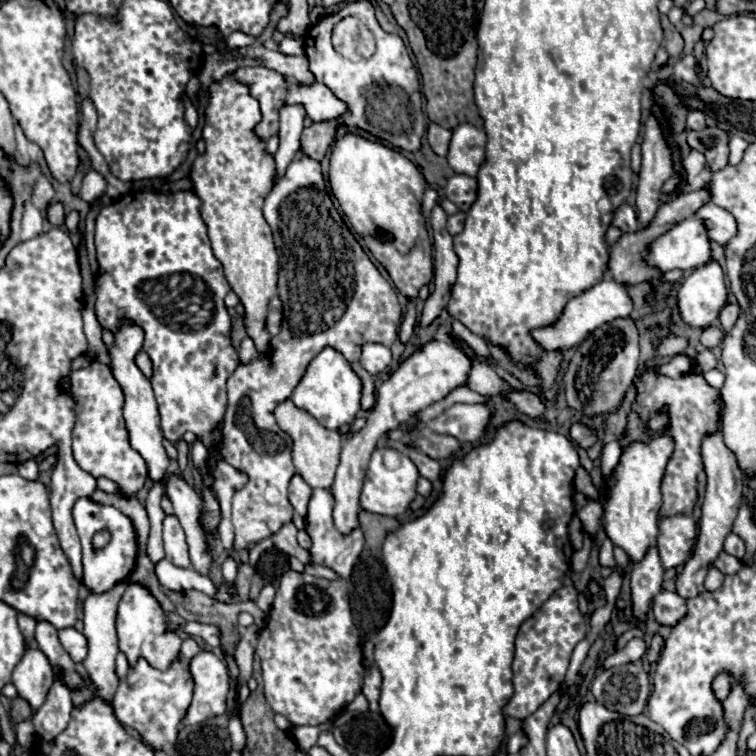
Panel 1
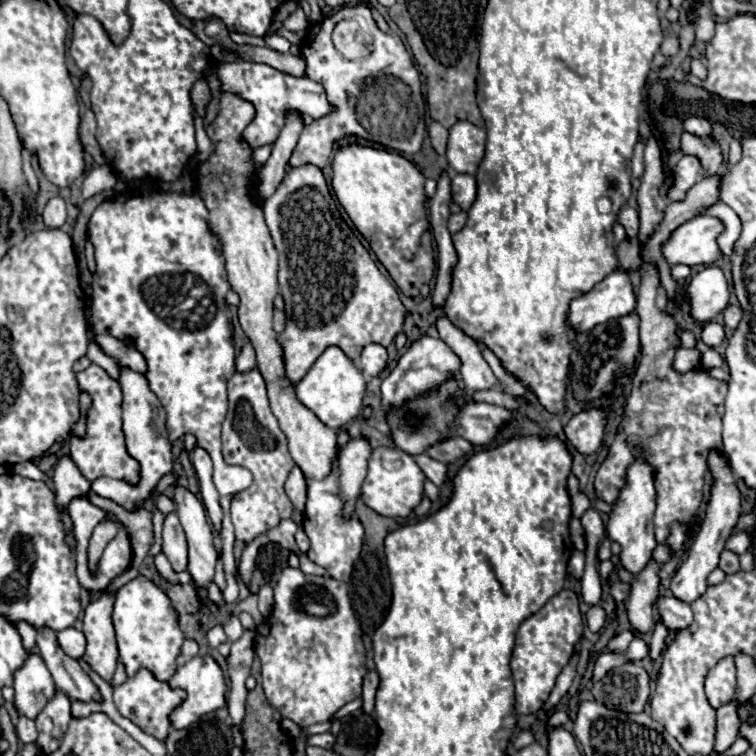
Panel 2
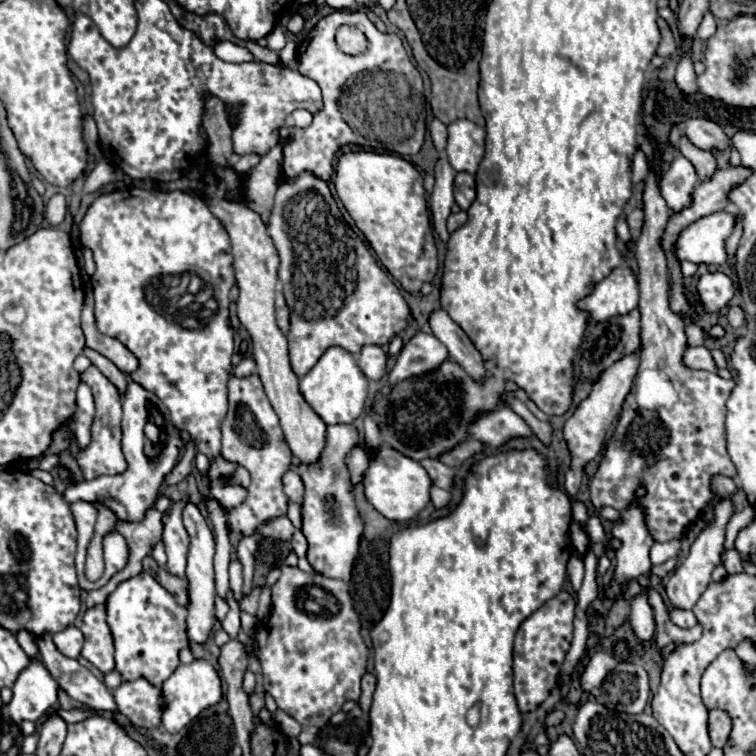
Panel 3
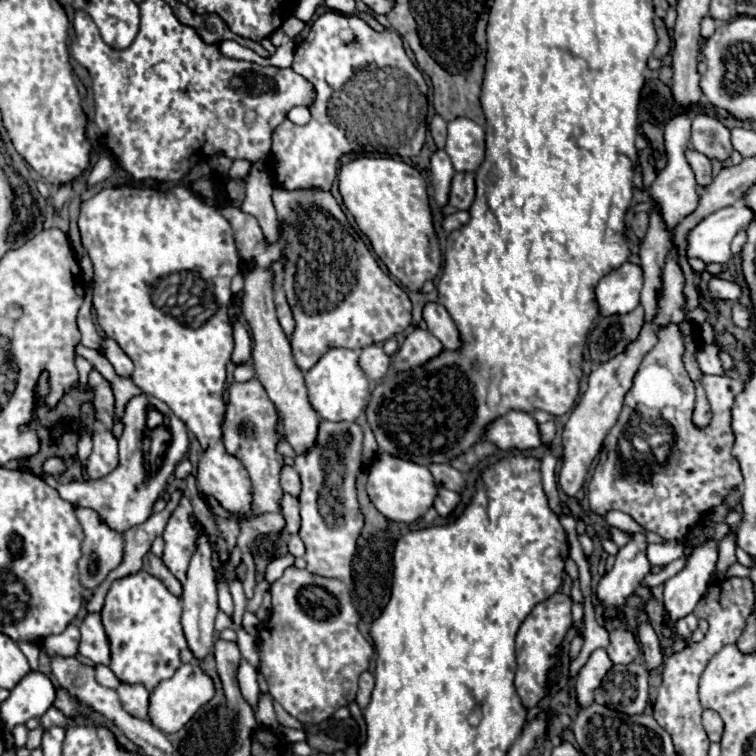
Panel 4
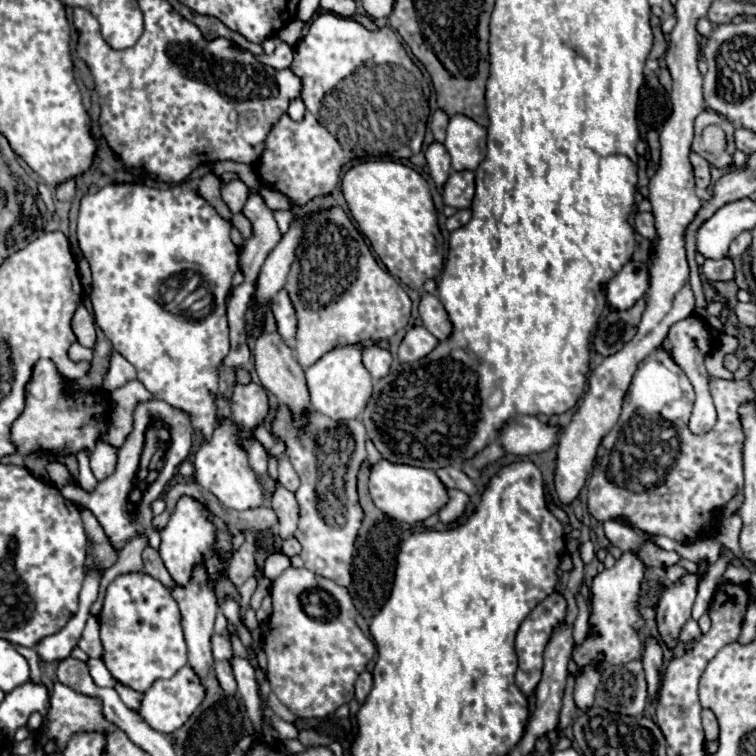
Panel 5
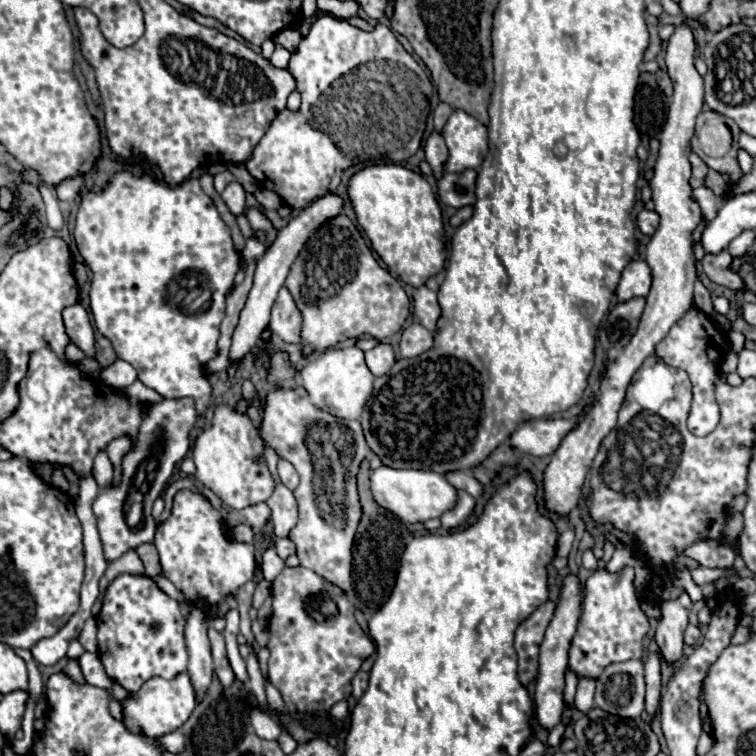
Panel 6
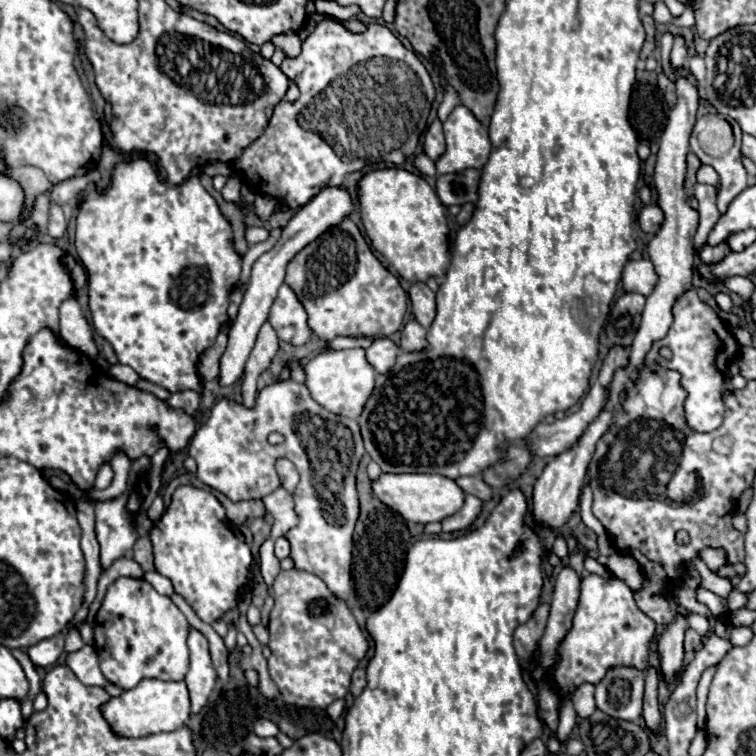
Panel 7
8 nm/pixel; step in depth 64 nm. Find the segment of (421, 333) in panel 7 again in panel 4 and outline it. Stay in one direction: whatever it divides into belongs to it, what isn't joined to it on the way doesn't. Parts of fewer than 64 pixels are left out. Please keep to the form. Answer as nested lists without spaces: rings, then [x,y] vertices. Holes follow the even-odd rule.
[[[416,328],[412,334],[408,334],[404,344],[396,352],[394,368],[396,368],[396,372],[402,372],[402,370],[412,370],[412,368],[424,366],[426,362],[440,356],[442,350],[444,350],[444,346],[440,344],[438,338],[434,338],[428,330]]]

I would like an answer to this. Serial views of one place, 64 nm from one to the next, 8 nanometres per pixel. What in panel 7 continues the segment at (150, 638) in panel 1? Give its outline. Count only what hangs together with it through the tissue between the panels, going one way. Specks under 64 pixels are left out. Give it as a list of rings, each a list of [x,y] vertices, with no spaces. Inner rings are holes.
[[[122,576],[108,586],[94,622],[94,644],[102,674],[122,690],[136,688],[142,678],[182,680],[188,672],[188,620],[176,604],[158,594],[142,578]]]

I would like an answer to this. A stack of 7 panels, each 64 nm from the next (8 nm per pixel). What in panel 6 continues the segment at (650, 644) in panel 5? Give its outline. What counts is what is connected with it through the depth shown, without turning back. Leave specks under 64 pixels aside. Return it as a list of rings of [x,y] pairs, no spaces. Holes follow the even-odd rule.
[[[652,652],[644,660],[646,670],[646,710],[650,716],[658,710],[660,702],[660,654]]]

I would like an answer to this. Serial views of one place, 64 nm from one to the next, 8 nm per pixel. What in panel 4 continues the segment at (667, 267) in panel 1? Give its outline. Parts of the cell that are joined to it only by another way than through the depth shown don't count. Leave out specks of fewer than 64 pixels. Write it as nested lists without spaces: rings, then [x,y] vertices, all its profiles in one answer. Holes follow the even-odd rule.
[[[744,206],[722,208],[696,224],[686,236],[686,256],[700,258],[704,264],[728,264],[732,258],[730,242],[734,234],[748,226],[752,212]]]

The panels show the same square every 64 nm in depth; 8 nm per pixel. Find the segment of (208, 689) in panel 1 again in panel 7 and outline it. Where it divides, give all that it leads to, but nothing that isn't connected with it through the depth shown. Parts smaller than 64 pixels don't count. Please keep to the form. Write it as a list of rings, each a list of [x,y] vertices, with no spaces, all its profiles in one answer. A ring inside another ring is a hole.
[[[148,678],[142,680],[136,688],[124,690],[120,696],[104,704],[104,716],[108,716],[108,724],[112,724],[112,728],[116,728],[116,732],[122,736],[150,736],[172,732],[182,728],[190,718],[190,694],[184,680],[164,682]]]

